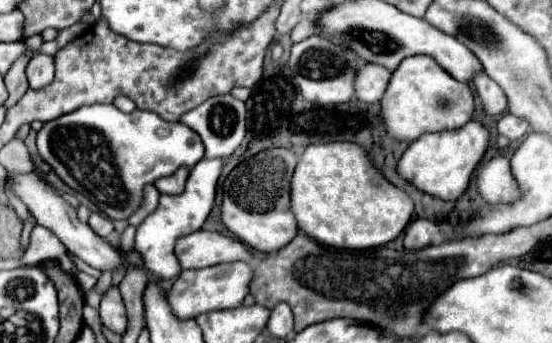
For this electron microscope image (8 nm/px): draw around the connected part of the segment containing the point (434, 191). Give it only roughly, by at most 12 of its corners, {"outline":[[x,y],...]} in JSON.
{"outline":[[478,122],[412,142],[396,172],[456,200],[488,148]]}

